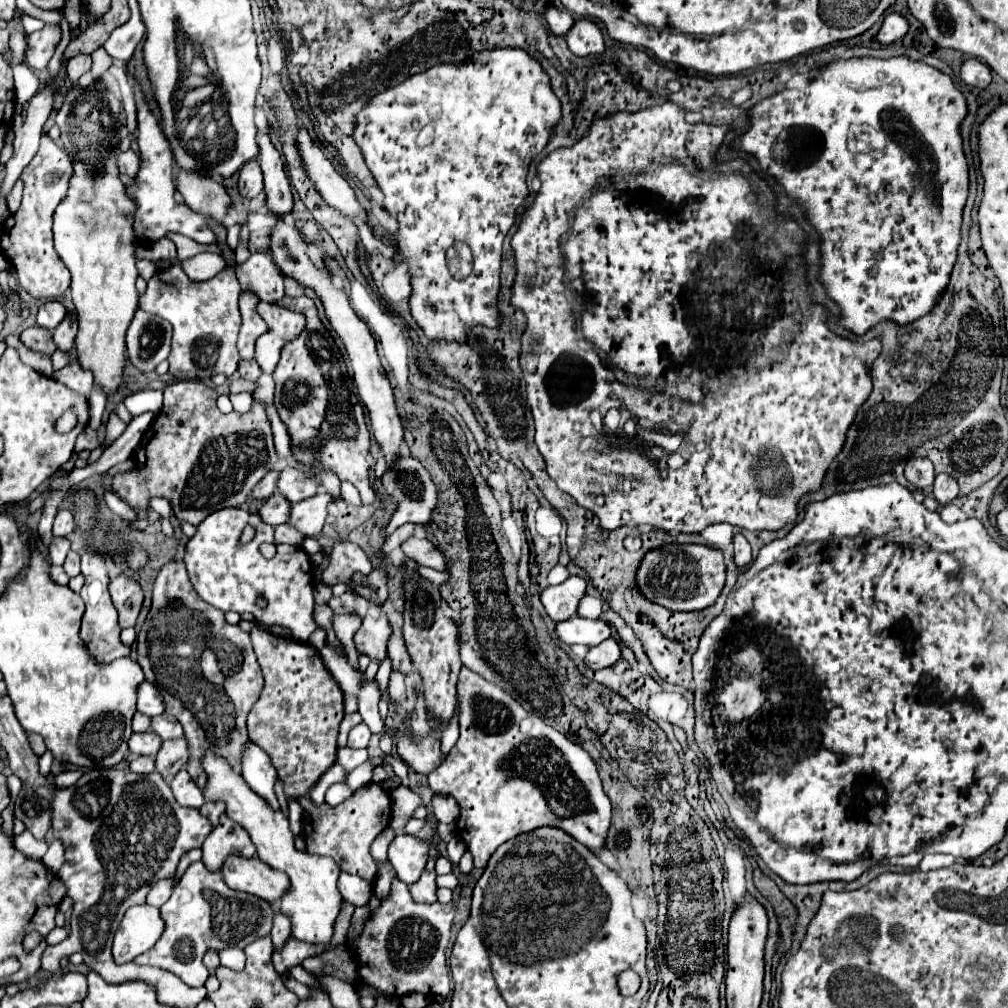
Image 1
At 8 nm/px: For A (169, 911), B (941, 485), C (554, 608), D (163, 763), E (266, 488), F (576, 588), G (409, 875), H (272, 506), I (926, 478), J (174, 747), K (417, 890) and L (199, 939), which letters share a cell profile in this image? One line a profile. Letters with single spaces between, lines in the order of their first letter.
A L
B
C F
D J
E
G
H
I
K

